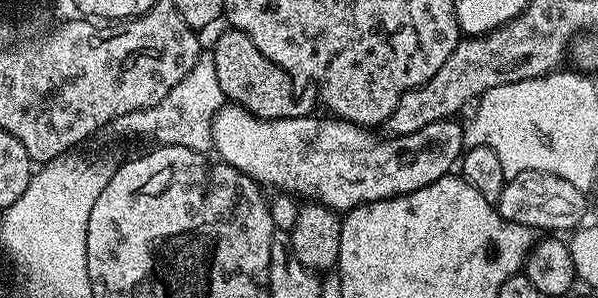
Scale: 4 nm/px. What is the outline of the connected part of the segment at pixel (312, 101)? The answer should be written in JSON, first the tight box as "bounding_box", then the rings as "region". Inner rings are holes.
{"bounding_box":[211,27,317,121],"region":[[[231,27],[225,30],[216,44],[211,46],[211,51],[214,53],[218,84],[231,104],[240,105],[256,117],[265,117],[271,121],[287,117],[307,117],[315,110],[312,108],[317,108],[317,94],[304,93],[301,97],[296,97],[296,89],[292,86],[293,74],[278,67],[270,59],[266,59],[266,55],[258,51],[250,35]]]}

